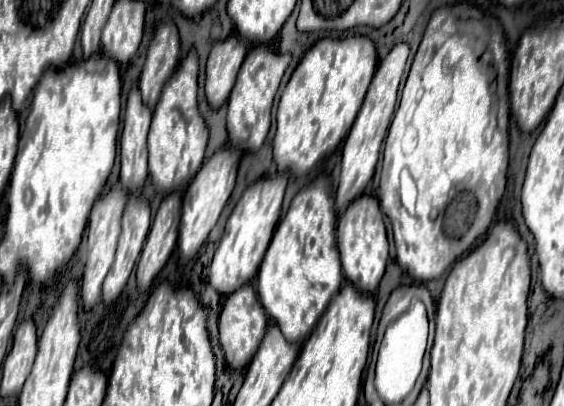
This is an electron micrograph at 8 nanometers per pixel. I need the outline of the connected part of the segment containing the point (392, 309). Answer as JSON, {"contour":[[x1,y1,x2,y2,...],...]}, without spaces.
{"contour":[[399,286,391,292,387,304,385,304,385,310,383,310,383,316,381,316,381,322,379,322,379,332,385,330,385,326,395,318,399,316,403,310,409,308,411,304,411,298,413,296,419,296,419,300,427,302,427,312,433,312,435,308,435,302,431,298,431,294,427,292,427,288,419,288,419,286]]}

